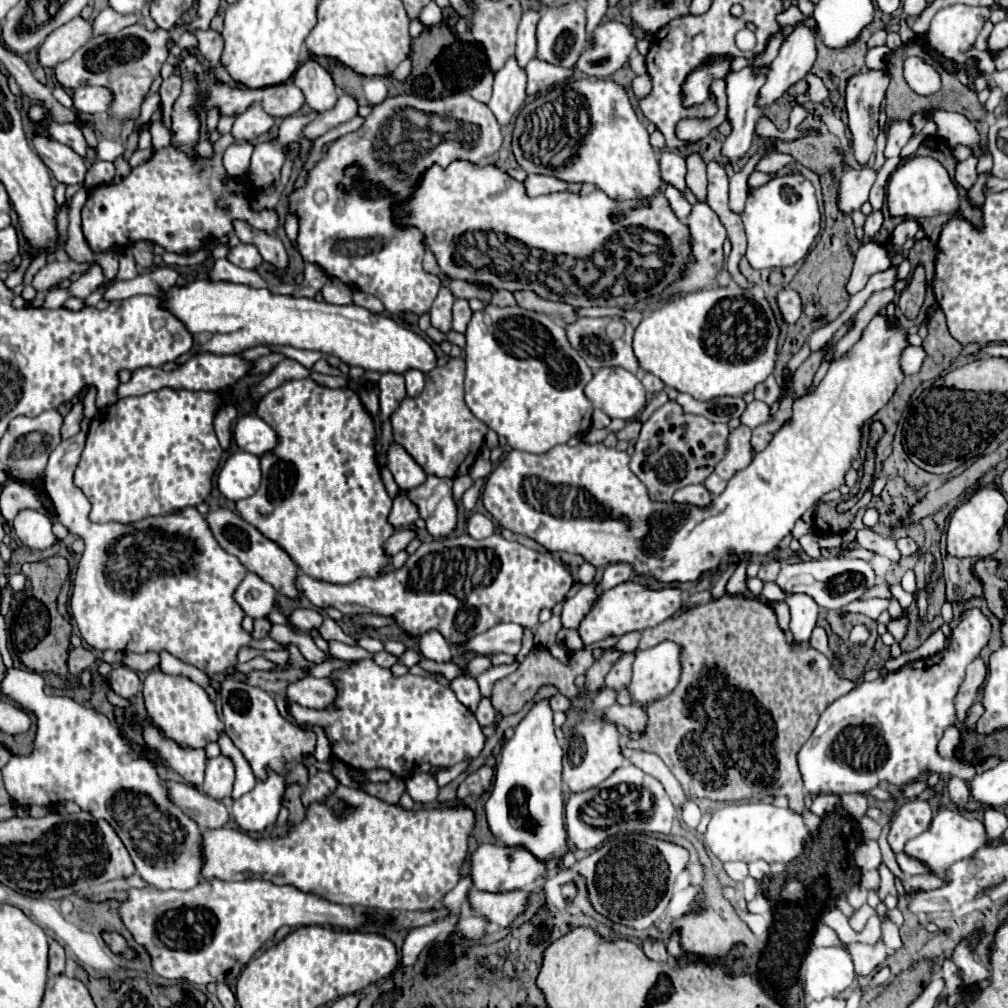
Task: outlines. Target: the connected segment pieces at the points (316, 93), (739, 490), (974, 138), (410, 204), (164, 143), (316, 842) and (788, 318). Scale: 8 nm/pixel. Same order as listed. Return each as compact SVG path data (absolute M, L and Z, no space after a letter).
M308 59L304 61L298 71L294 73L296 87L304 91L306 105L312 107L314 111L328 111L336 103L336 85L330 77L330 73L316 61Z
M876 313L854 347L844 357L830 363L830 369L816 391L794 401L794 415L788 425L784 425L768 447L756 453L752 463L744 471L738 471L728 481L724 493L704 509L650 501L644 483L640 483L628 467L628 453L604 447L602 443L588 445L582 441L576 445L556 445L542 455L516 449L510 451L486 481L482 497L484 507L504 529L526 535L552 553L578 553L594 567L626 561L634 565L638 575L652 575L662 583L696 581L702 573L718 567L728 553L768 555L786 535L790 535L794 523L808 507L844 485L844 475L860 453L862 425L892 399L894 391L904 381L900 357L906 347L908 331L900 321L890 319L886 313Z
M930 109L928 117L938 127L938 137L942 137L948 145L968 145L974 149L974 155L980 155L980 137L972 121L968 121L960 113L942 111L942 109Z
M456 159L448 167L434 163L430 169L426 169L406 199L398 199L382 183L364 185L364 197L390 199L392 221L398 227L416 227L422 233L424 245L434 253L441 272L447 277L460 275L456 267L452 267L452 243L456 243L464 231L504 233L530 248L542 249L552 255L562 253L586 259L592 255L592 251L596 251L596 247L604 245L616 233L616 223L620 223L620 227L626 229L643 227L661 233L667 240L670 259L674 257L674 249L680 249L688 251L690 255L686 263L694 261L690 252L690 229L674 215L664 193L650 199L632 201L610 199L598 189L590 195L582 195L578 191L558 191L550 195L528 197L524 183L510 177L502 167L492 163L476 165L466 159Z
M162 117L150 125L150 135L152 135L152 149L164 149L170 145L170 129L162 123Z
M338 785L336 791L326 797L324 801L314 801L306 809L306 817L302 823L292 825L284 837L262 837L262 839L252 839L248 833L242 833L232 827L222 827L216 831L204 831L204 855L208 855L208 867L204 867L204 877L206 879L222 879L222 881L246 881L246 879L268 879L272 883L280 885L294 885L300 891L310 891L318 893L324 899L332 899L334 903L340 905L358 905L364 909L378 909L378 911L418 911L418 909L432 909L436 903L442 901L442 897L454 889L454 885L460 881L460 869L468 857L468 837L474 829L476 817L474 811L466 805L456 805L456 807L438 807L438 809L418 809L410 811L400 805L390 805L386 801L380 801L378 797L370 795L368 791L360 787L344 787Z
M782 289L778 295L776 295L776 301L778 301L778 307L780 307L780 313L782 313L782 319L788 323L788 325L794 325L802 313L802 303L800 303L800 297L796 291L792 289Z

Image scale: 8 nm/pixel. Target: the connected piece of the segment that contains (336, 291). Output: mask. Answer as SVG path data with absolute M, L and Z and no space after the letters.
M330 277L326 281L326 285L322 287L322 297L326 303L334 303L334 305L354 305L352 301L352 289L342 283L336 277Z

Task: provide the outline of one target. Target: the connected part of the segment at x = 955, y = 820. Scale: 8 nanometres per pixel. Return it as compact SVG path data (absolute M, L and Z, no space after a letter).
M940 809L934 815L934 819L932 819L930 829L924 831L922 835L910 839L904 845L904 853L910 855L910 857L914 857L914 859L924 861L936 875L942 875L948 869L950 863L956 863L956 861L972 855L980 847L984 847L986 839L988 837L986 837L982 821L978 821L978 819L966 819L956 809Z

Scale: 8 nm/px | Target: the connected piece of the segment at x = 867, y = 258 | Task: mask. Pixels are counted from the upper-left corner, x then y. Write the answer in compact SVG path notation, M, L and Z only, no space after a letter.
M874 239L862 241L858 251L856 251L854 271L852 271L850 281L848 281L848 293L850 295L858 293L866 285L866 281L872 273L884 271L886 267L890 267L890 259L888 259L884 247L878 245Z

